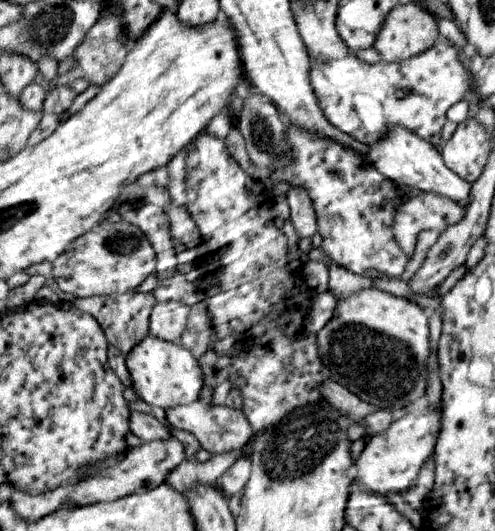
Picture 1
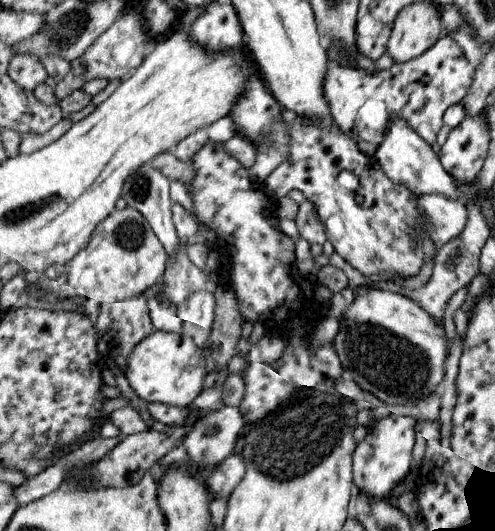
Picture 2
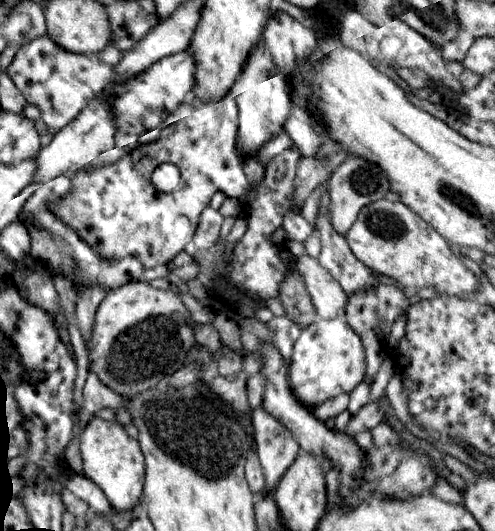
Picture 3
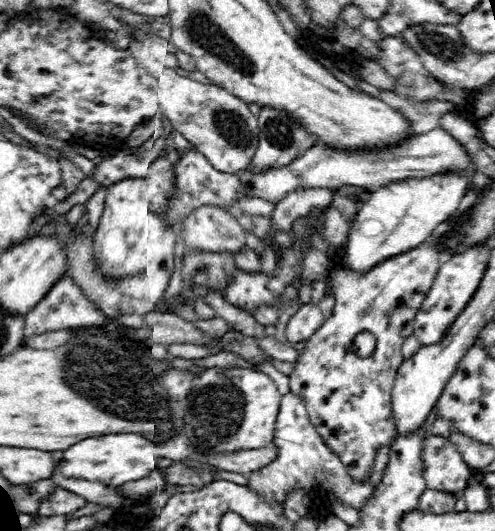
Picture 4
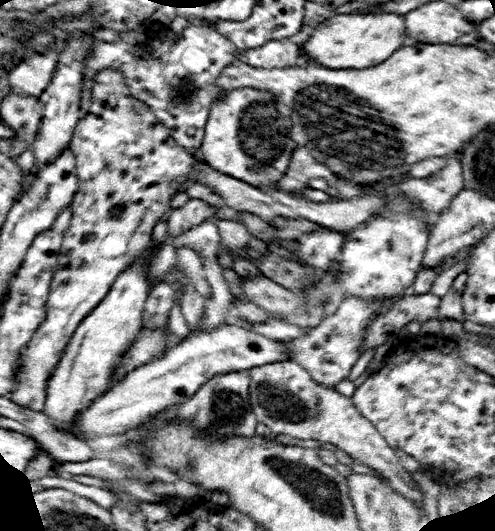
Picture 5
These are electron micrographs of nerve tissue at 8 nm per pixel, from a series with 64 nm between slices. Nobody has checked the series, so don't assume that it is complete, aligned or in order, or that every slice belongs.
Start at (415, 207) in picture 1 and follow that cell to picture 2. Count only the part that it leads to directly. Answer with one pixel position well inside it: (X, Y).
(444, 218)

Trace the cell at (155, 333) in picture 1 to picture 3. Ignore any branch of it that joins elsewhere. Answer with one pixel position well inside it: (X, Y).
(329, 299)

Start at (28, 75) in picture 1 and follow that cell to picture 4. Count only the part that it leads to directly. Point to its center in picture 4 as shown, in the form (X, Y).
(370, 0)

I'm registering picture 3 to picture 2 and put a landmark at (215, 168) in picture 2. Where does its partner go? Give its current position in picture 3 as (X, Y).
(289, 168)

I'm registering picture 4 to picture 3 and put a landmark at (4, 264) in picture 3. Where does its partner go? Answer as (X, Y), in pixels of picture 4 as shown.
(327, 521)

